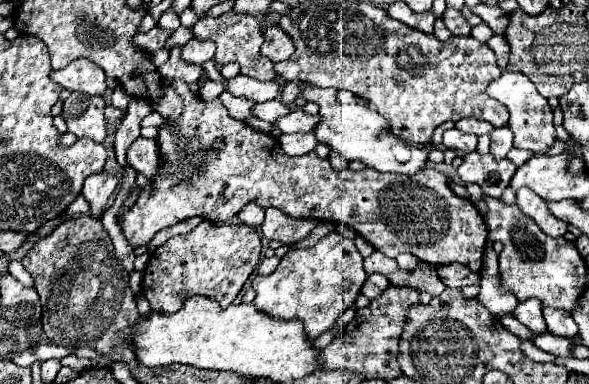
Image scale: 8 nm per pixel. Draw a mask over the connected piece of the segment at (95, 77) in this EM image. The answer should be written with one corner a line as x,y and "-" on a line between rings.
85,57
71,61
63,69
51,71
51,79
69,91
81,91
87,95
103,95
107,89
101,67

